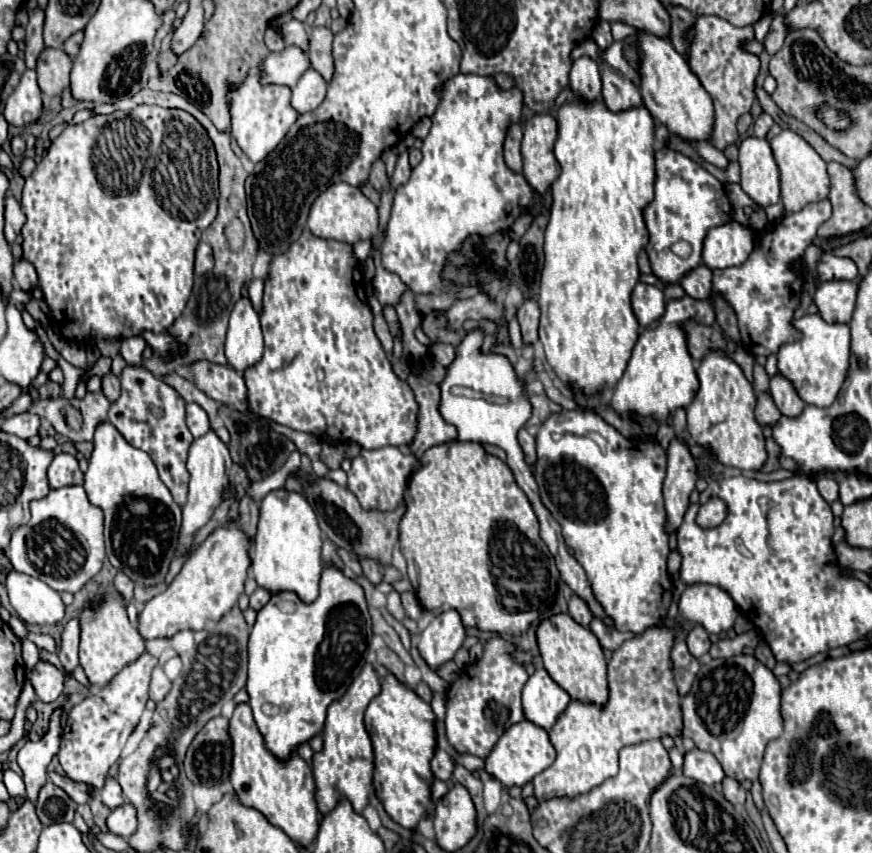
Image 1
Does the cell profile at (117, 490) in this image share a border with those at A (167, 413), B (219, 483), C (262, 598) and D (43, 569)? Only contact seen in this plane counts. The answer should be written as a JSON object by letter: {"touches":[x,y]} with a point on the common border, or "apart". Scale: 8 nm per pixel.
{"A":{"touches":[151,460]},"B":{"touches":[180,530]},"C":"apart","D":{"touches":[102,515]}}

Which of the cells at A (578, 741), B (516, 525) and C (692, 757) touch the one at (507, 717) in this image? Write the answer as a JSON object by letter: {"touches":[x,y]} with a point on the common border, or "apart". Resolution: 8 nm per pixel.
{"A":"apart","B":{"touches":[502,634]},"C":"apart"}

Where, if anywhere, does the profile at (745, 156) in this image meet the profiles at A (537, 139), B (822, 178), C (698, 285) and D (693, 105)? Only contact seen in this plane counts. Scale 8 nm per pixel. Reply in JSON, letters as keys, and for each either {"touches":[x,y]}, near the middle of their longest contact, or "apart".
{"A":"apart","B":{"touches":[777,168]},"C":"apart","D":"apart"}

